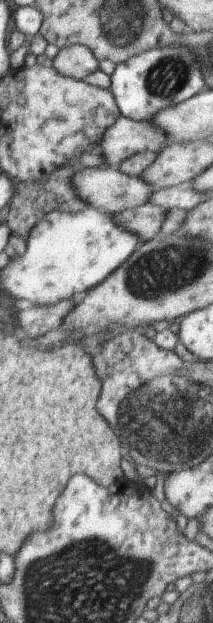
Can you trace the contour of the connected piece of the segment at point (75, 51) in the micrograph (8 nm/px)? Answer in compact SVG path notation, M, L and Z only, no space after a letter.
M79 44L59 48L52 61L52 66L59 73L77 81L84 81L98 68L98 59L94 53L88 47Z

